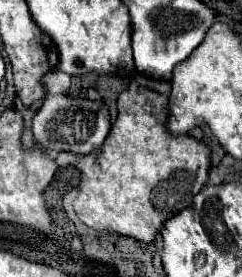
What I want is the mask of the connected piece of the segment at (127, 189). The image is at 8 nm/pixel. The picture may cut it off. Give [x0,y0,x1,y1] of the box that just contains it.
[56,73,210,243]

